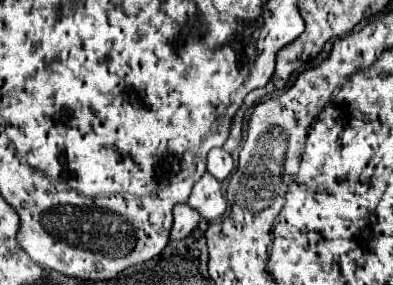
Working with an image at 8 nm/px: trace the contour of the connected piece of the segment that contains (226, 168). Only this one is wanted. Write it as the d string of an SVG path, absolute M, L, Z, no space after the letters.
M211 149L209 151L209 157L207 157L207 171L223 181L231 171L233 171L233 159L231 159L231 153L227 153L225 149Z

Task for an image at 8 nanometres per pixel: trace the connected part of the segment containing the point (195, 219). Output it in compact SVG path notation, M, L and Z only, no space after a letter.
M179 203L173 209L173 229L171 229L171 239L183 239L187 237L199 223L201 215L189 207L187 203Z

